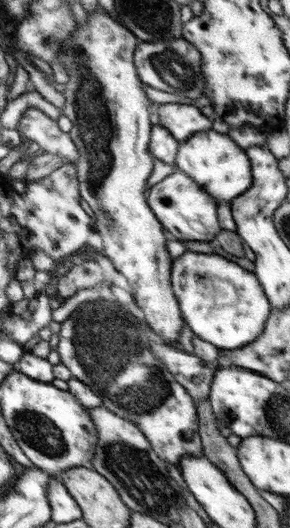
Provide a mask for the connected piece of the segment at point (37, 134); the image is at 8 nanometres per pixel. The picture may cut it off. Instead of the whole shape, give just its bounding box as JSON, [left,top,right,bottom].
[16,108,78,164]

